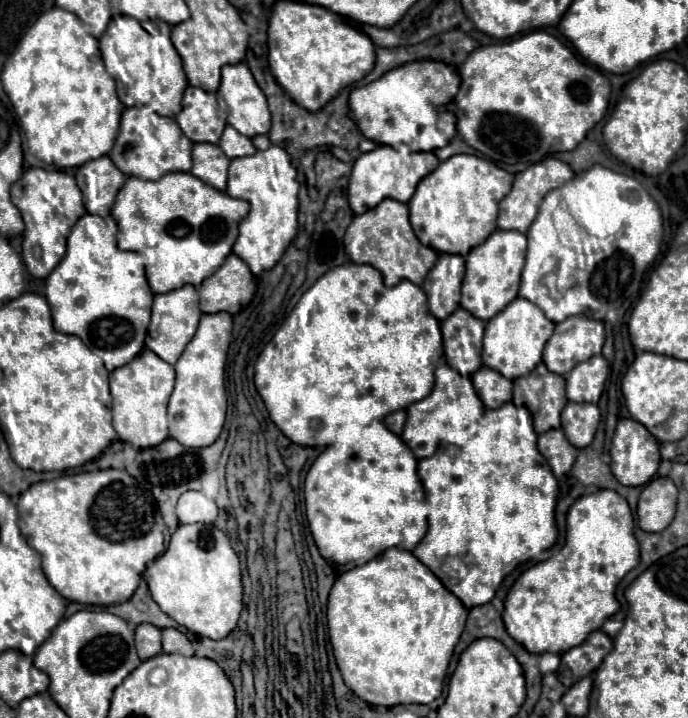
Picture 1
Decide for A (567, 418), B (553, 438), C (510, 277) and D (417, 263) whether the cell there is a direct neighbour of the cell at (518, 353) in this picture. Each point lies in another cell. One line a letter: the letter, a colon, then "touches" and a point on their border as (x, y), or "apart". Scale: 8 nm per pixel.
A: apart
B: apart
C: touches (502, 308)
D: apart

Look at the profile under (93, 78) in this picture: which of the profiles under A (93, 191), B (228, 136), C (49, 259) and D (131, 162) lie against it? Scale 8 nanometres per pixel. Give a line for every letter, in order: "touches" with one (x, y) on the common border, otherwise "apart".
A: touches (90, 160)
B: apart
C: touches (58, 168)
D: touches (117, 131)

